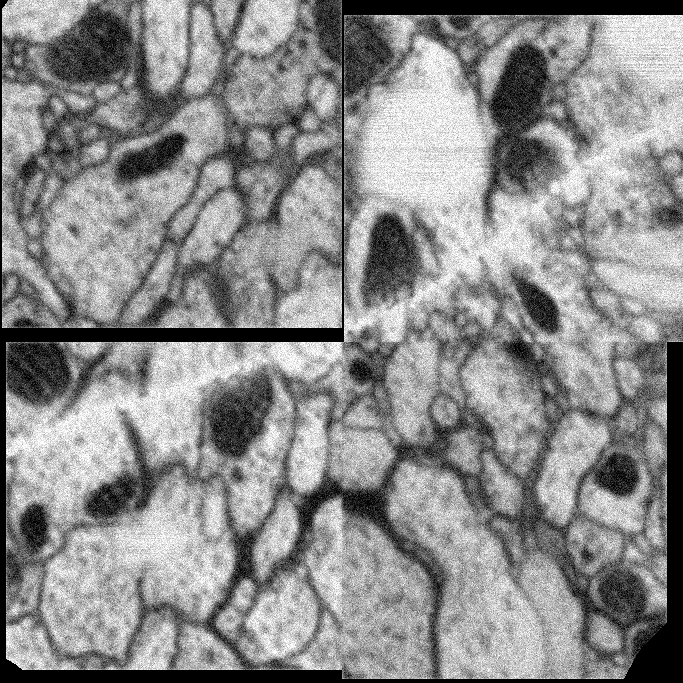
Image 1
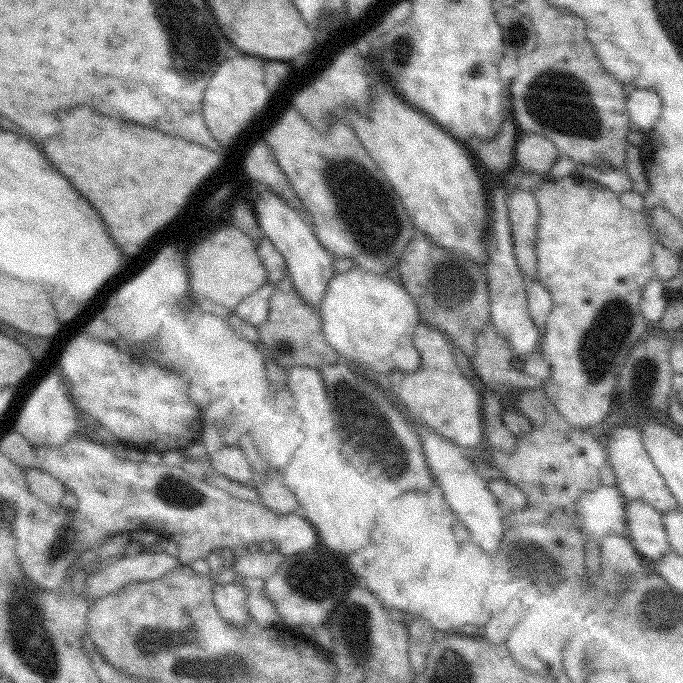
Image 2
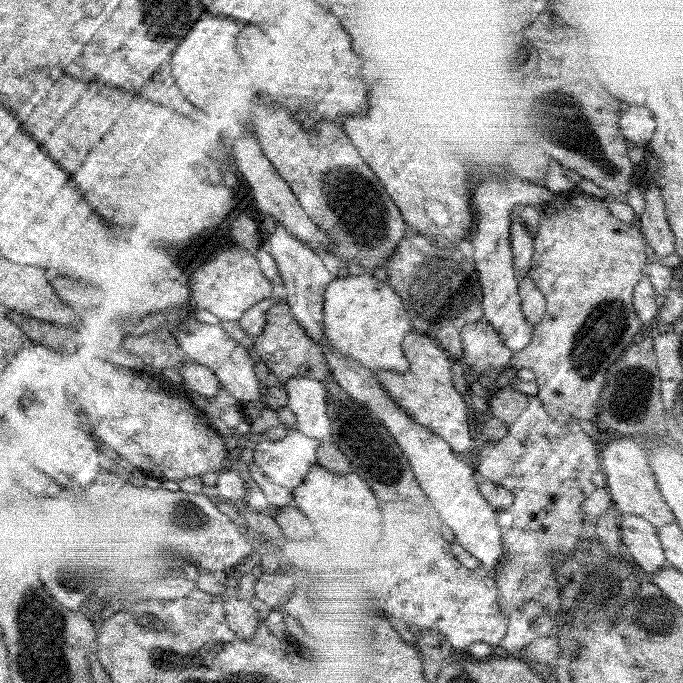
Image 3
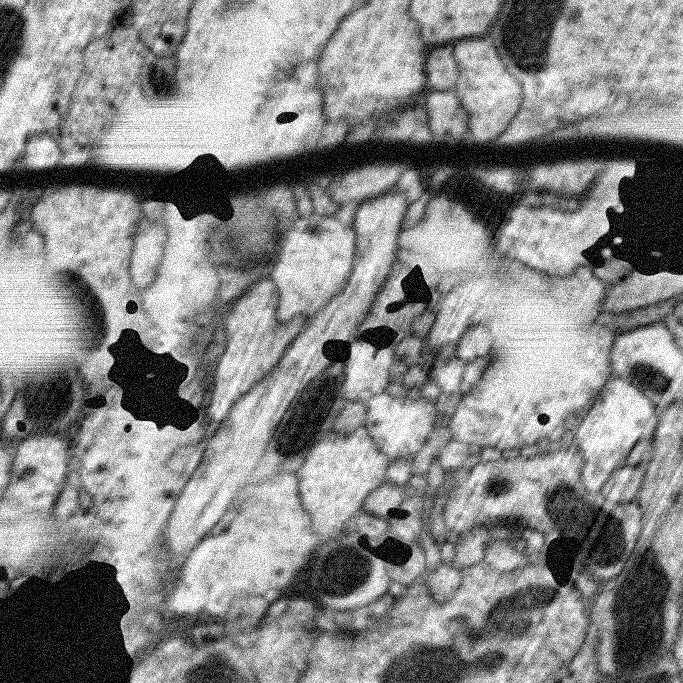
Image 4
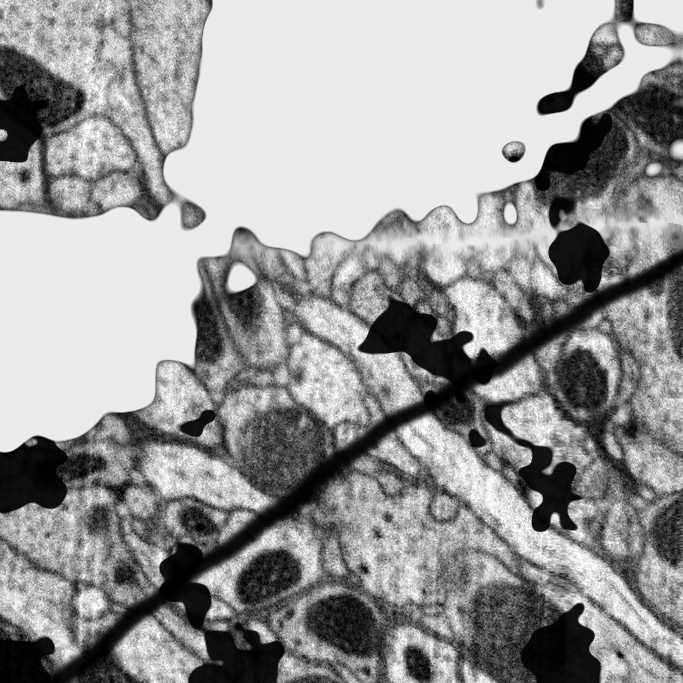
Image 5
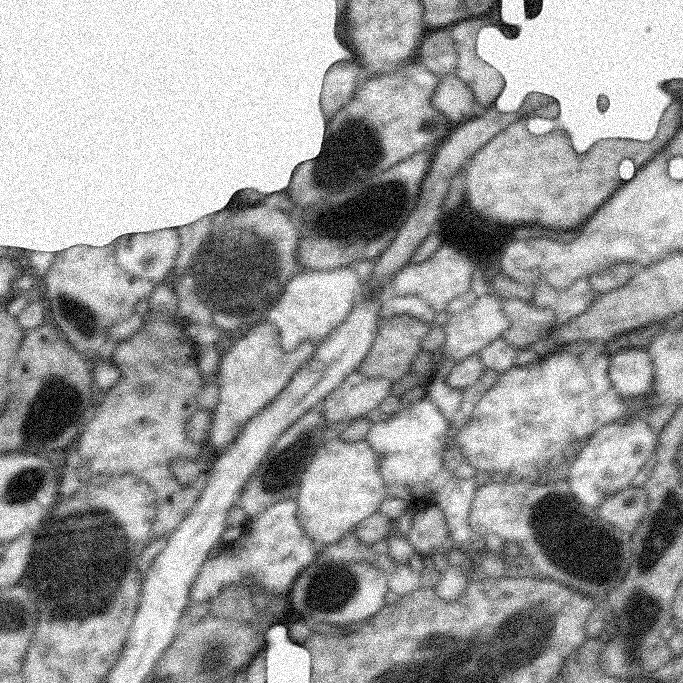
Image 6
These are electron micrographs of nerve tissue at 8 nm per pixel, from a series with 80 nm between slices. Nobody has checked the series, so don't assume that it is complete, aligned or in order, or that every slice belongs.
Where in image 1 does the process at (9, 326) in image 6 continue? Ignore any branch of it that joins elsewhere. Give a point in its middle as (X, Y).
(100, 50)

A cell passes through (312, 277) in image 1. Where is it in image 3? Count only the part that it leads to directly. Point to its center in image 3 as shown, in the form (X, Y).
(362, 319)

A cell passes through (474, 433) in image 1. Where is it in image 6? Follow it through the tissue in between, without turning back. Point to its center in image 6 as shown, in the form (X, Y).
(528, 324)

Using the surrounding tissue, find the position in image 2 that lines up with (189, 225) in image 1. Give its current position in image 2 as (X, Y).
(532, 317)

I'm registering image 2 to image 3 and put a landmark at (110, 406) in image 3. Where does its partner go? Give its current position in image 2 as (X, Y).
(89, 376)

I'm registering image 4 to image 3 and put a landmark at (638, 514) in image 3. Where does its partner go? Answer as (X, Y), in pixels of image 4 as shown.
(36, 503)

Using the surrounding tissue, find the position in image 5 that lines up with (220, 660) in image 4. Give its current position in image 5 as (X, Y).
(651, 519)

